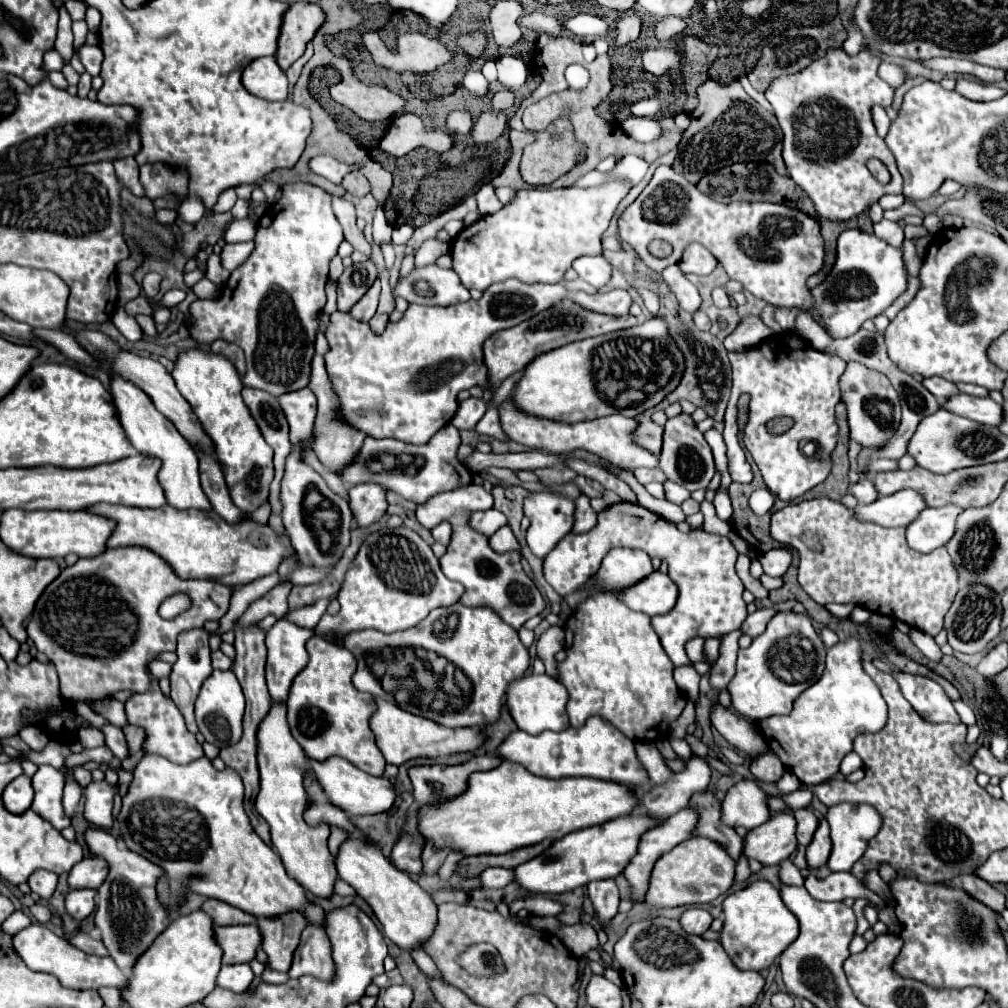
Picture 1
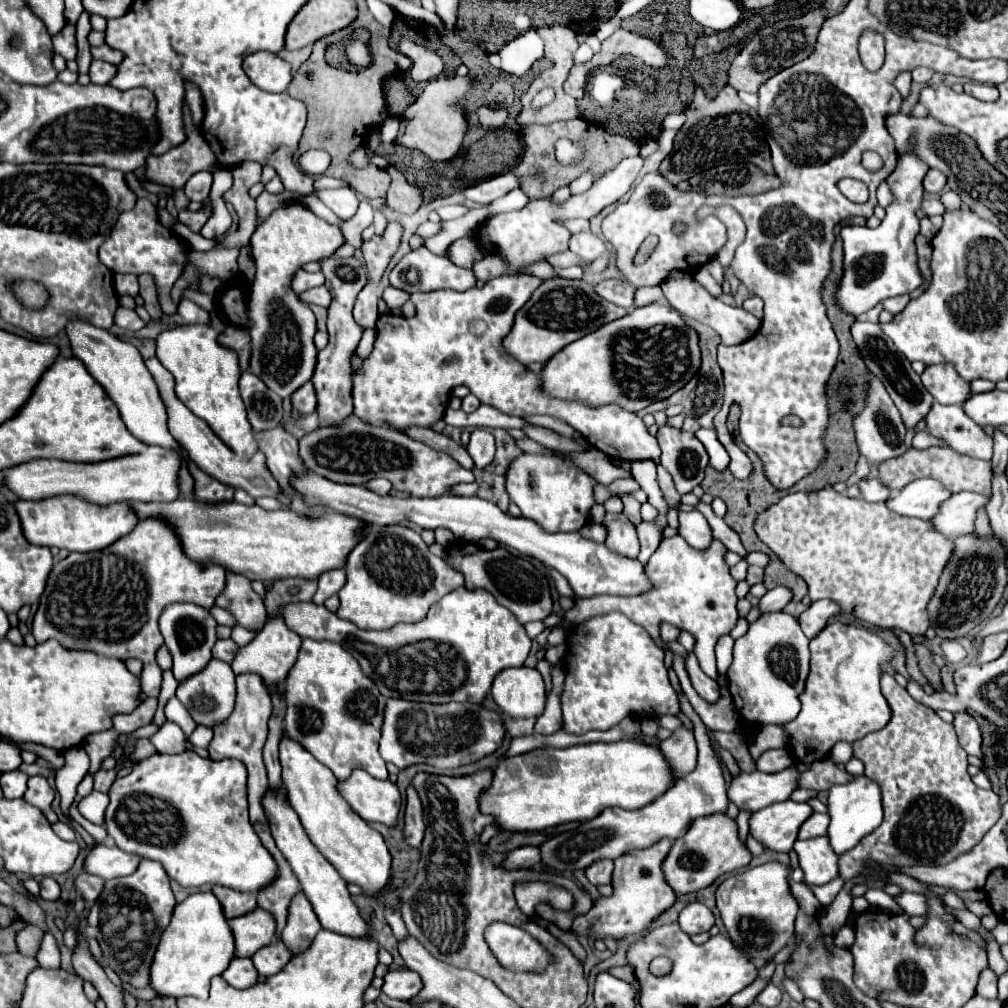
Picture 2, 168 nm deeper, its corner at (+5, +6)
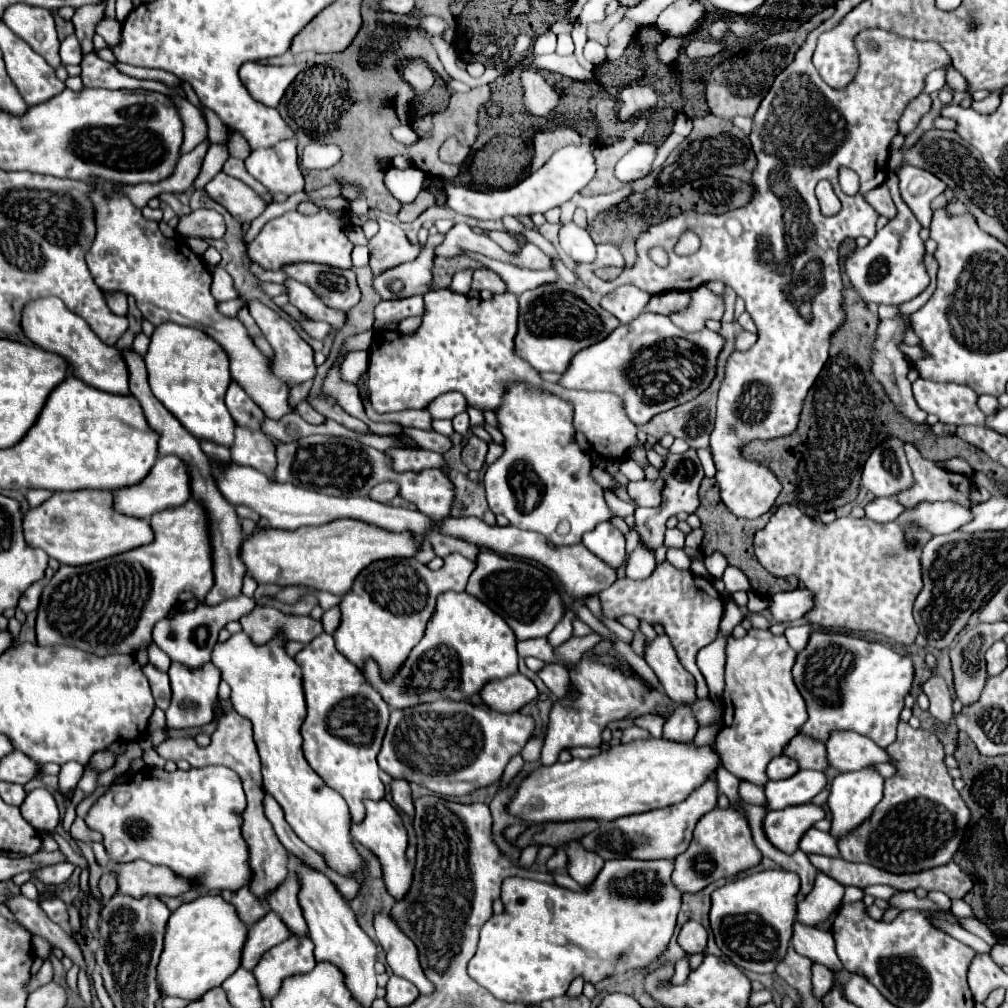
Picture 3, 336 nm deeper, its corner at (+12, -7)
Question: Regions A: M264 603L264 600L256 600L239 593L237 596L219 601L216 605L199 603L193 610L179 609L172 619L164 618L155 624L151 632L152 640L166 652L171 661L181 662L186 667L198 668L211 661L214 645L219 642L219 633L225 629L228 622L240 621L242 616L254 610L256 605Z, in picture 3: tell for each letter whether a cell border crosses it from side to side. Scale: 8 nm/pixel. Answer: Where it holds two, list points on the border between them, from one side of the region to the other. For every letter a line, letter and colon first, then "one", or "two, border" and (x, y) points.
A: one

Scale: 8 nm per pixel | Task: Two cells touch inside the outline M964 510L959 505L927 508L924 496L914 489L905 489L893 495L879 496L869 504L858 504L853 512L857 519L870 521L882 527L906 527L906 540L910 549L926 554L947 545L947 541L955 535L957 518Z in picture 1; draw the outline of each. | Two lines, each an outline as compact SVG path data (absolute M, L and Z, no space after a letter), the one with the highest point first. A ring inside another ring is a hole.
M905 489L893 495L879 496L869 504L858 504L853 512L861 521L894 528L910 525L924 509L927 509L924 496L914 489Z
M959 505L924 509L906 526L906 540L910 549L926 554L945 547L955 535L957 518L964 510Z

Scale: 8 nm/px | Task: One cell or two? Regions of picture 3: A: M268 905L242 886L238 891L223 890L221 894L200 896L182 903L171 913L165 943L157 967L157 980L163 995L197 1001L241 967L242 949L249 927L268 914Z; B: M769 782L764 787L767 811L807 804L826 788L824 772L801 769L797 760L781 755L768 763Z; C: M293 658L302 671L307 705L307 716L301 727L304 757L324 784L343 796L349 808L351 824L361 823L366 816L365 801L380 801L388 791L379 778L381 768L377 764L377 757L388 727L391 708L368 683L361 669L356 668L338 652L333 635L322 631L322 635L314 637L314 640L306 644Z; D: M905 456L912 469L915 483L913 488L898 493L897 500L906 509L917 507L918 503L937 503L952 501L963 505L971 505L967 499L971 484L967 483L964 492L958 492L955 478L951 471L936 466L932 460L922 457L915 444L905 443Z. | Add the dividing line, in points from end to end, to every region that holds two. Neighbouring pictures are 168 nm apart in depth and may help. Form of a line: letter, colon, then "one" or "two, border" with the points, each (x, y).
A: two, border (220, 895), (235, 907), (237, 915), (249, 926)
B: two, border (800, 769), (788, 777), (769, 781)
C: one
D: one

